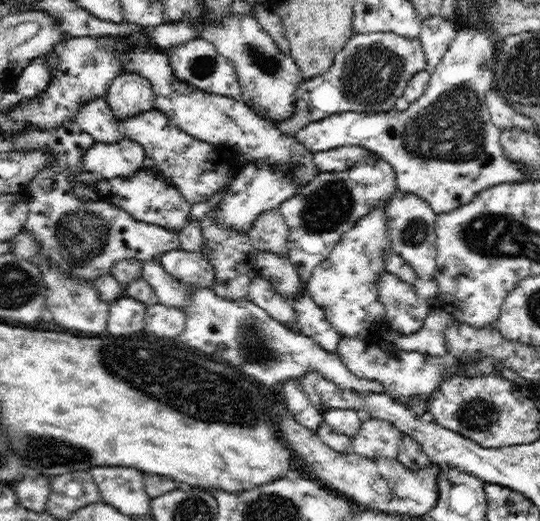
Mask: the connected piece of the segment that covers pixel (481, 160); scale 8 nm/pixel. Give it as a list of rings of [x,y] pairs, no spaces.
[[[489,24],[479,27],[460,27],[439,65],[430,74],[429,87],[419,100],[410,102],[407,109],[386,112],[341,112],[299,129],[295,138],[309,152],[327,151],[345,145],[363,147],[389,162],[396,173],[399,191],[415,194],[433,208],[436,214],[447,213],[469,204],[479,192],[499,184],[523,183],[523,168],[507,159],[500,141],[500,129],[493,125],[487,109],[487,95],[495,88],[493,75],[497,41],[491,37]]]

